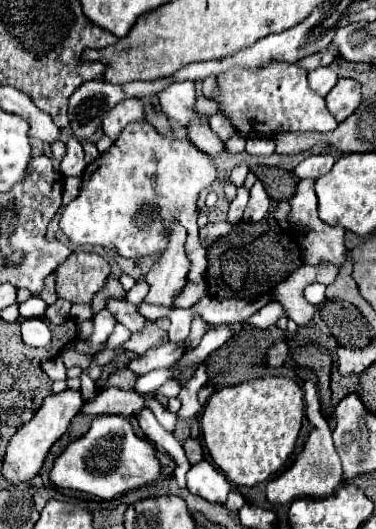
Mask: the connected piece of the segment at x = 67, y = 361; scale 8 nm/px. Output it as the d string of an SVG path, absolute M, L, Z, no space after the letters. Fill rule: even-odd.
M70 348L66 352L62 352L62 360L64 360L64 366L70 368L70 366L80 366L82 370L86 370L90 366L90 362L94 360L96 354L82 354L78 352L76 348Z

